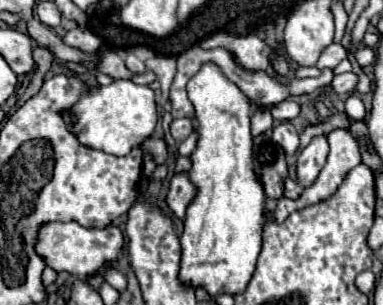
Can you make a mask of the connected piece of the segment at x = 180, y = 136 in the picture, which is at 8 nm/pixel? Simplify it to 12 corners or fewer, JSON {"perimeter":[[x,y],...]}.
{"perimeter":[[177,118],[171,123],[171,135],[177,142],[187,139],[193,121]]}

